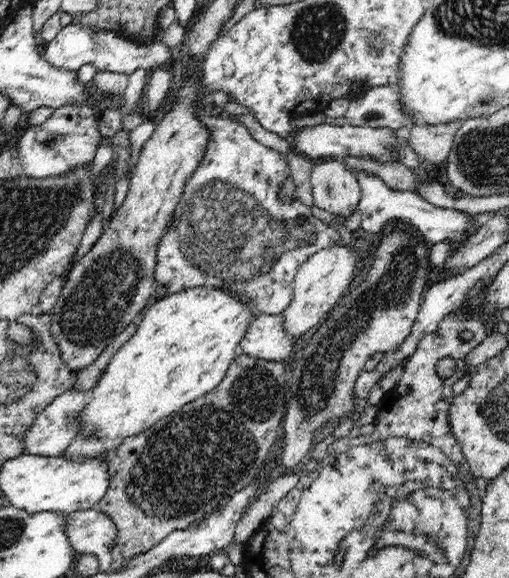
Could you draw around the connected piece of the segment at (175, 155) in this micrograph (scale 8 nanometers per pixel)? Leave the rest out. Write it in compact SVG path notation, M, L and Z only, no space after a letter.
M192 72L182 75L184 79L172 107L140 150L125 200L112 213L108 227L91 249L70 267L62 295L50 312L52 336L64 364L74 373L96 360L133 323L136 315L144 313L154 301L159 241L173 219L186 182L210 143L210 130L202 124L200 116L204 103L200 89L205 80L196 79Z

